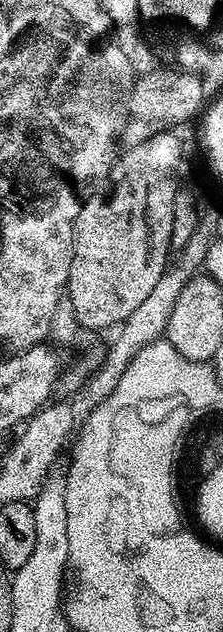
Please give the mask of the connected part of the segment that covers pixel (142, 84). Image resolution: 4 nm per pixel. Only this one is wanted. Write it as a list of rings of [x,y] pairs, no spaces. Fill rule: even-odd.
[[[155,67],[135,80],[128,102],[126,128],[122,130],[121,136],[127,146],[144,143],[144,139],[152,139],[152,135],[157,133],[177,130],[177,125],[192,120],[194,116],[195,120],[203,112],[207,97],[202,77],[197,73],[187,73],[179,67],[171,68]]]

